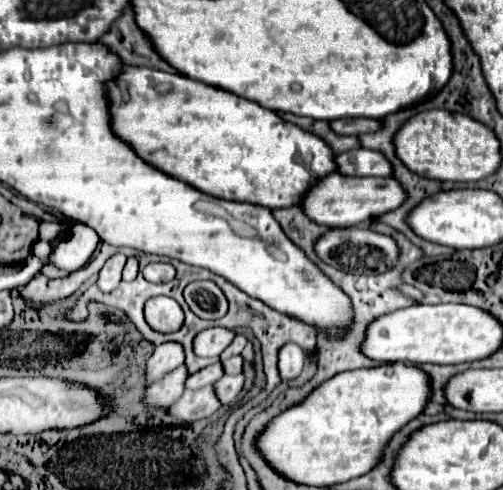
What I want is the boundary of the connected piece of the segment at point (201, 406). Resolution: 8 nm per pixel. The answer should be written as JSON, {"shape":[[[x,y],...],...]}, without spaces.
{"shape":[[[204,386],[200,390],[186,390],[178,402],[170,406],[170,412],[176,414],[178,420],[194,422],[202,418],[210,418],[222,402],[216,396],[214,386]]]}

